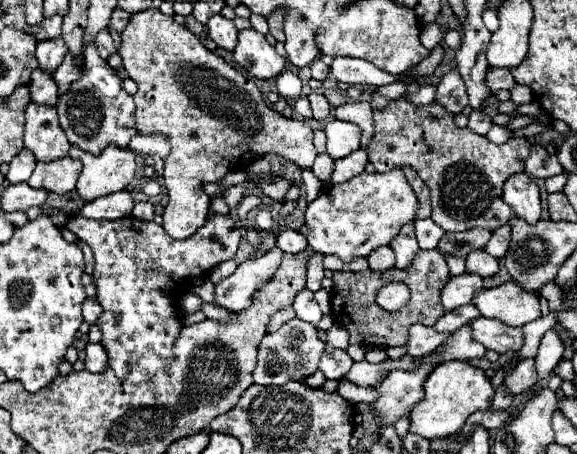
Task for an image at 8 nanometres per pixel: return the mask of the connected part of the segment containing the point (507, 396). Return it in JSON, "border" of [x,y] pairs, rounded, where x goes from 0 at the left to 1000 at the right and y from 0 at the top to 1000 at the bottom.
{"border":[[[868,846],[858,863],[858,877],[854,877],[854,894],[851,899],[882,899],[889,890],[889,868],[879,859],[875,846]]]}

